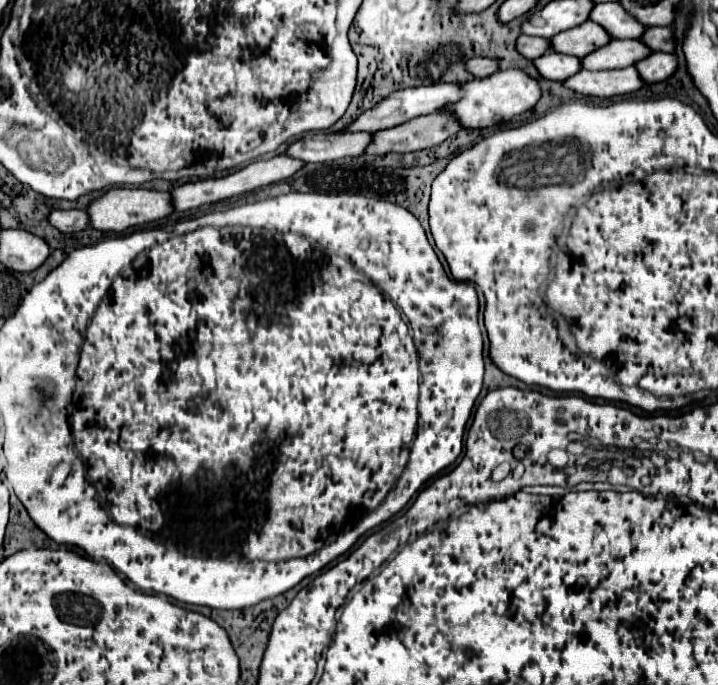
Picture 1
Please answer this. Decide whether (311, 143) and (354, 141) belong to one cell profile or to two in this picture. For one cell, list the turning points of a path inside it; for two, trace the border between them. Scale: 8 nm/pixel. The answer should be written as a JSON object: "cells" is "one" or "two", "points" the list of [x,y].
{"cells":"one","points":[[333,148]]}

